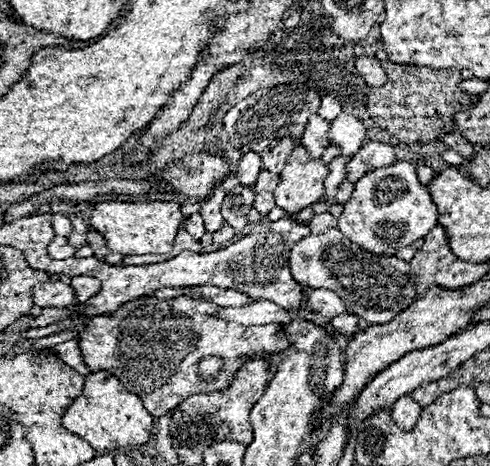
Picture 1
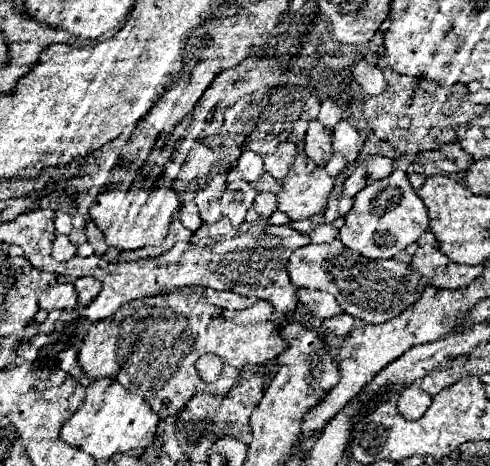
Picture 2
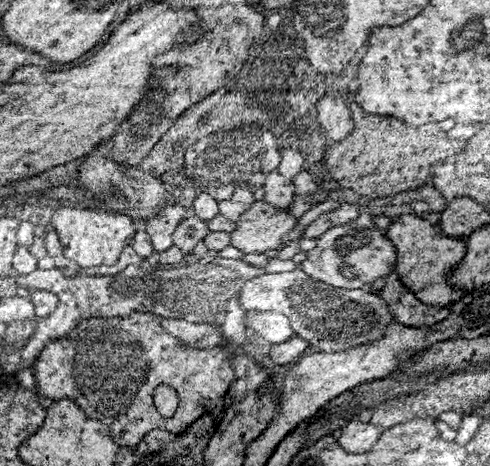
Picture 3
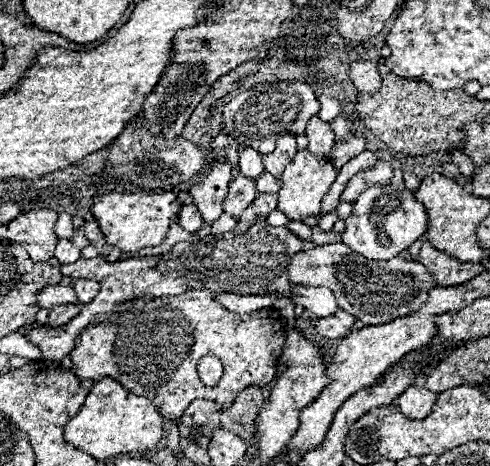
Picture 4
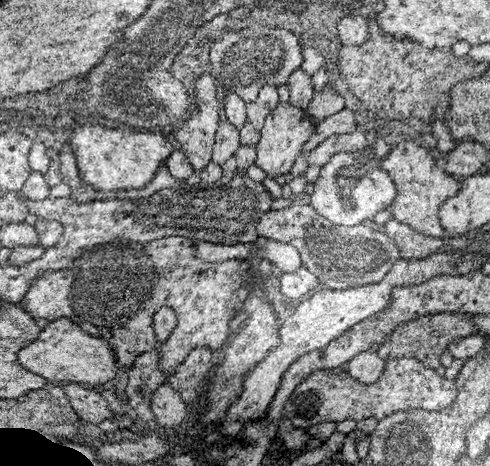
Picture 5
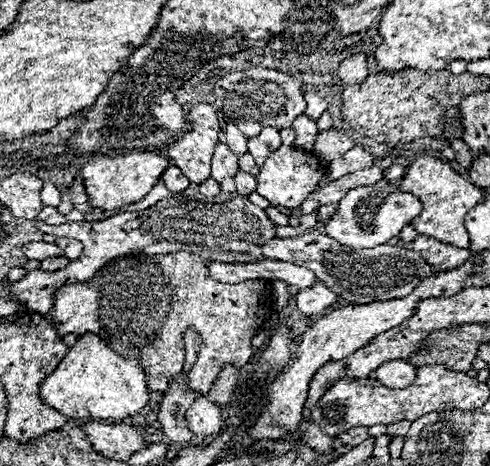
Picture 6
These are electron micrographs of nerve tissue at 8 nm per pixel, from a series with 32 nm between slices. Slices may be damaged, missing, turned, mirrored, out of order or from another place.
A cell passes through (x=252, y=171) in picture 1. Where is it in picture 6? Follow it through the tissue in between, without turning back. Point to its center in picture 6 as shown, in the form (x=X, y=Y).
(x=236, y=141)

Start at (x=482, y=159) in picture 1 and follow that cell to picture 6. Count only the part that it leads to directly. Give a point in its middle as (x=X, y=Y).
(x=487, y=172)

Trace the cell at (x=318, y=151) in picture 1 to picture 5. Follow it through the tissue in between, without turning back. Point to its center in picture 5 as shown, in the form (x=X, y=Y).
(x=301, y=88)

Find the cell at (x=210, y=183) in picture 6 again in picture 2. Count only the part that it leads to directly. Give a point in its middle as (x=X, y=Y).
(x=222, y=227)

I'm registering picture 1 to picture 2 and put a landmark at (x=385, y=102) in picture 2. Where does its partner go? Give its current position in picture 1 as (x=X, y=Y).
(x=384, y=92)

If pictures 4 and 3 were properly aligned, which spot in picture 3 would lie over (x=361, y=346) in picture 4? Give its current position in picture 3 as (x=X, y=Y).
(x=308, y=375)

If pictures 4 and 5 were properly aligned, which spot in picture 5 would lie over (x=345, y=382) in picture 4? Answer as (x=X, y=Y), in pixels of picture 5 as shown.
(x=299, y=343)

